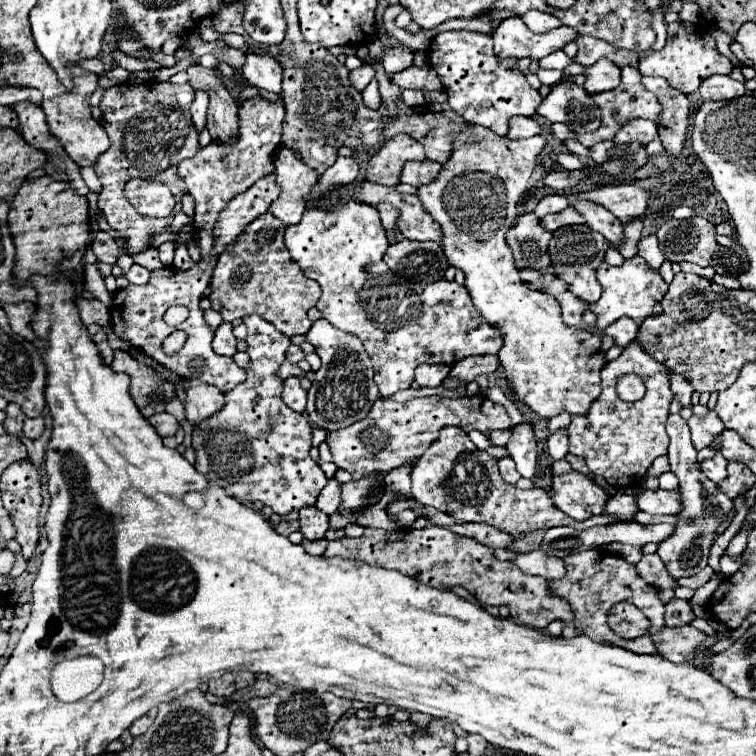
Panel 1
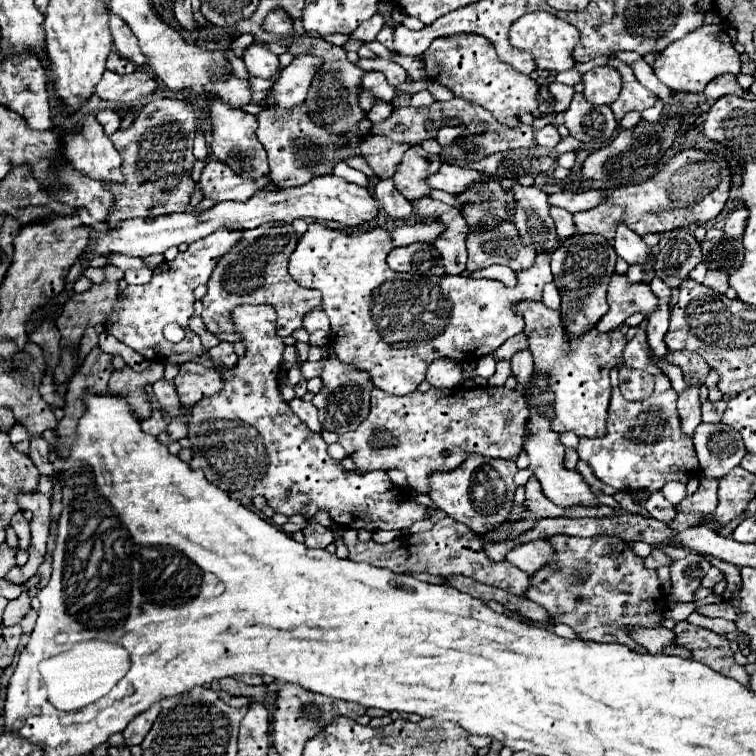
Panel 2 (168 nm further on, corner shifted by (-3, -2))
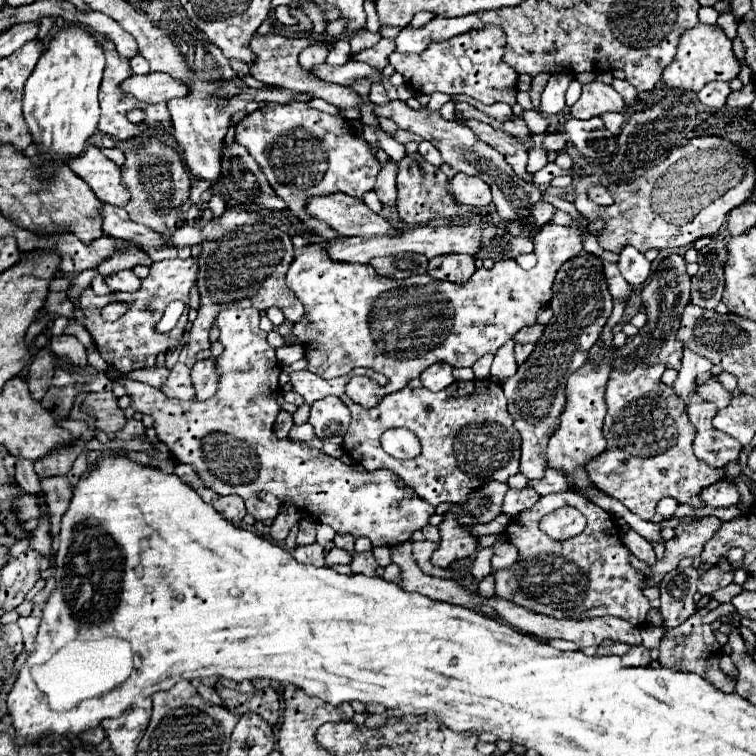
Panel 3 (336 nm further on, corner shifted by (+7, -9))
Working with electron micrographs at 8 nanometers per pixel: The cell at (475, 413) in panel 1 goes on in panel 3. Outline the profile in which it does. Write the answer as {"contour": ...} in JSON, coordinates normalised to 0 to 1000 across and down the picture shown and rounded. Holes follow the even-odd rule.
{"contour":[[[373,484],[373,489],[378,489],[384,495],[384,505],[389,511],[389,519],[394,519],[407,537],[413,537],[418,529],[423,529],[426,519],[431,519],[431,521],[447,524],[463,540],[466,556],[463,556],[463,566],[460,566],[460,574],[455,577],[452,590],[468,611],[474,611],[484,622],[513,619],[513,622],[524,624],[537,640],[548,643],[548,648],[556,653],[556,659],[561,659],[571,669],[579,669],[585,664],[614,667],[632,643],[640,643],[640,638],[651,638],[651,635],[672,638],[675,630],[688,624],[685,622],[685,616],[688,616],[688,579],[685,579],[685,569],[680,566],[677,553],[669,542],[669,529],[667,529],[667,519],[664,519],[661,505],[653,505],[653,503],[622,503],[622,505],[611,505],[611,508],[601,505],[585,519],[569,519],[561,511],[556,511],[556,513],[537,511],[526,519],[513,521],[497,540],[484,542],[484,540],[468,534],[455,521],[455,511],[460,508],[460,503],[466,497],[474,497],[474,495],[487,495],[500,508],[505,508],[505,495],[500,495],[489,487],[468,487],[463,495],[450,497],[450,500],[439,500],[439,503],[429,503],[429,500],[407,492],[407,489],[389,492],[389,489],[384,489],[384,484]],[[526,563],[542,566],[556,579],[556,585],[558,585],[558,601],[556,603],[550,603],[545,608],[526,608],[526,606],[519,606],[516,601],[511,601],[505,595],[505,590],[503,590],[505,571],[511,571],[516,566],[526,566]]]}

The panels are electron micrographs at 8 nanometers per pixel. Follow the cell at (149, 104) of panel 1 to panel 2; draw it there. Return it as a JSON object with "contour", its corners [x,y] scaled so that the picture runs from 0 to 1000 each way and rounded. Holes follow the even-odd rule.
{"contour":[[[209,128],[209,131],[201,131],[198,136],[193,136],[185,144],[180,160],[169,171],[153,173],[146,181],[151,194],[161,205],[161,226],[164,226],[167,239],[164,242],[132,239],[132,242],[138,242],[138,247],[143,247],[143,253],[148,253],[148,261],[151,261],[148,279],[140,290],[140,295],[159,295],[159,292],[175,290],[175,287],[206,287],[206,284],[214,284],[214,282],[241,282],[241,279],[246,279],[249,263],[251,263],[251,258],[257,255],[257,247],[259,247],[259,242],[251,234],[257,213],[259,213],[257,205],[254,205],[257,173],[259,173],[259,152],[257,152],[257,139],[249,131]]]}

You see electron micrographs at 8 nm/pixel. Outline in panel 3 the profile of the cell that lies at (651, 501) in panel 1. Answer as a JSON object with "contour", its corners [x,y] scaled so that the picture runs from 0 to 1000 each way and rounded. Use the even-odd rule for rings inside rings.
{"contour":[[[955,635],[955,638],[937,643],[934,648],[929,648],[926,656],[937,669],[968,669],[979,664],[976,643],[966,635]]]}

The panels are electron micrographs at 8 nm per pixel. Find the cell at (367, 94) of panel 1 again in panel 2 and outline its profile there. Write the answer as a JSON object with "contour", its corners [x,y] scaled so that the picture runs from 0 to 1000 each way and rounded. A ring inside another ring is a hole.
{"contour":[[[497,131],[484,155],[487,155],[492,163],[497,163],[497,160],[508,160],[516,147],[519,147],[519,139],[516,139],[516,136],[511,136],[511,134],[505,134],[505,131]]]}

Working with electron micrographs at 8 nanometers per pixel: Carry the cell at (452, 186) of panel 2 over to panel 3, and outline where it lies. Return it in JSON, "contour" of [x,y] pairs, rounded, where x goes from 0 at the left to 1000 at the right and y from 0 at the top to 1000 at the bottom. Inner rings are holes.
{"contour":[[[603,230],[593,241],[593,251],[603,259],[606,270],[614,272],[646,272],[651,267],[648,246],[619,230]]]}

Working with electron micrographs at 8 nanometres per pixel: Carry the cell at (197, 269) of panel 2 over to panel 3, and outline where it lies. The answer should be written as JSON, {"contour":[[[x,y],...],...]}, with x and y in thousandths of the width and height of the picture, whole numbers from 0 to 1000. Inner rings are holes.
{"contour":[[[230,341],[230,344],[214,344],[214,347],[204,347],[198,352],[198,362],[188,370],[188,381],[177,389],[153,389],[146,386],[140,392],[130,392],[122,386],[122,381],[116,378],[108,389],[106,389],[106,399],[101,402],[103,410],[111,413],[114,418],[114,437],[119,439],[124,458],[130,460],[132,471],[156,492],[161,495],[172,495],[177,489],[193,487],[193,484],[204,484],[206,481],[206,471],[214,463],[225,463],[230,460],[233,450],[241,447],[241,442],[246,439],[246,426],[249,426],[249,415],[243,413],[238,426],[233,429],[233,434],[222,442],[212,442],[206,439],[206,429],[212,426],[220,405],[228,397],[241,397],[243,402],[249,402],[249,386],[259,373],[259,362],[262,362],[262,347],[257,341],[241,344],[241,341]],[[151,397],[164,397],[172,402],[172,410],[156,421],[153,426],[140,426],[132,418],[132,410],[151,399]]]}

